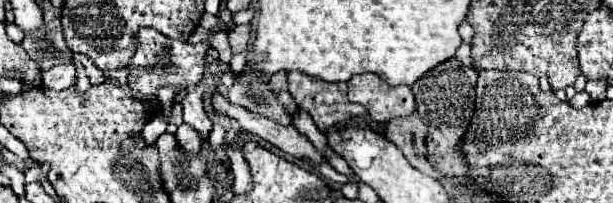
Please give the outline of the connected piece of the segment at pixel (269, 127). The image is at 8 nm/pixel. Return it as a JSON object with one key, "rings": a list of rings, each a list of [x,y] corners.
{"rings":[[[219,91],[213,93],[213,109],[217,113],[227,113],[229,117],[239,119],[239,123],[245,131],[259,135],[261,139],[269,141],[271,145],[279,147],[281,151],[285,151],[287,155],[291,155],[295,159],[303,159],[309,163],[325,163],[327,161],[325,155],[321,151],[317,151],[309,143],[309,139],[305,139],[305,135],[301,135],[295,127],[281,127],[281,125],[275,125],[273,121],[261,117],[261,115],[255,115],[247,109],[235,107]]]}

